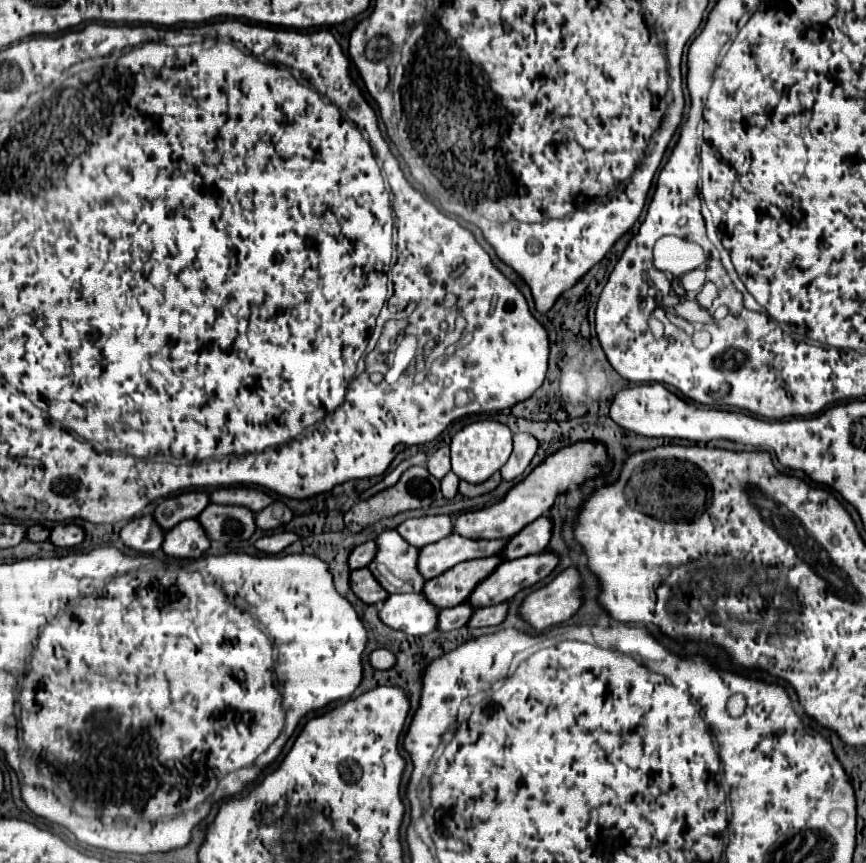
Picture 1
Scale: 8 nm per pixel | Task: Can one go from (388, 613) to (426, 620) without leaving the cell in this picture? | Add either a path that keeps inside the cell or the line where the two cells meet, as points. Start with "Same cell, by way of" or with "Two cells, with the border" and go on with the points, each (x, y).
Same cell, by way of (424, 622)

